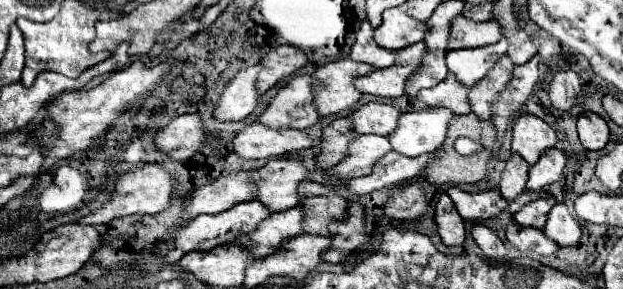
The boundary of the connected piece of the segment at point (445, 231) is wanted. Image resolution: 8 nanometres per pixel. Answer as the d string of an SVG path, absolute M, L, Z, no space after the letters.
M443 194L439 198L437 210L435 210L435 224L437 232L447 246L459 246L465 240L465 224L463 218L457 214L457 208L453 206L453 200L449 194Z

